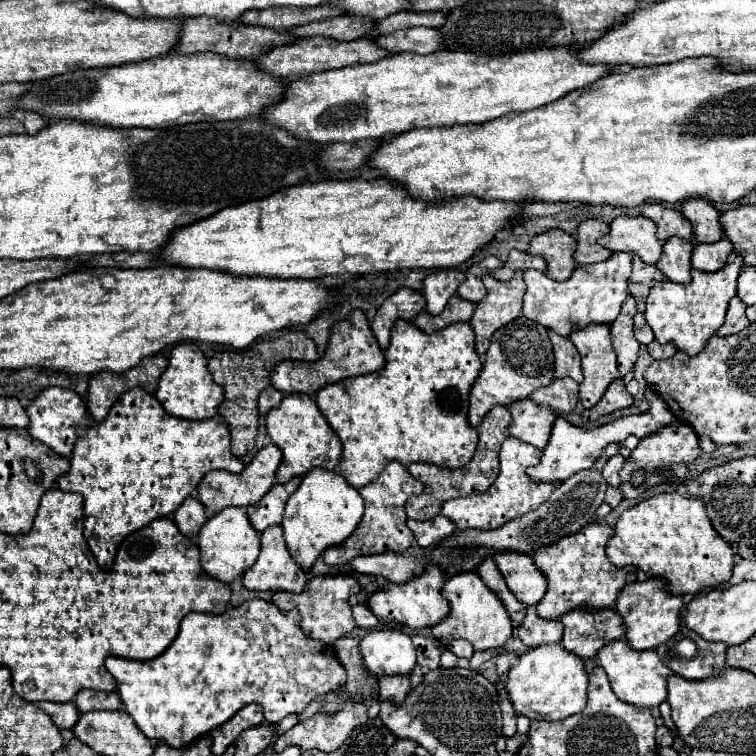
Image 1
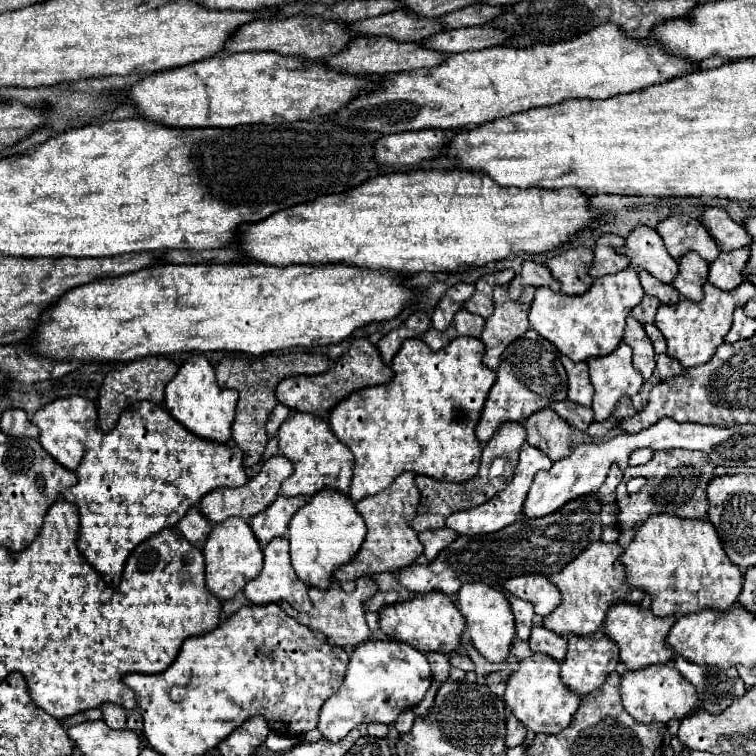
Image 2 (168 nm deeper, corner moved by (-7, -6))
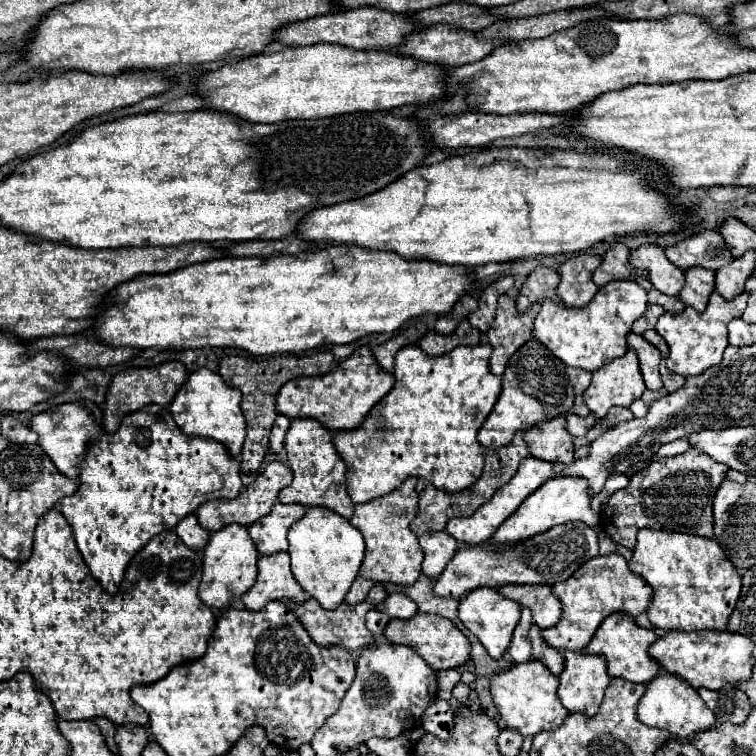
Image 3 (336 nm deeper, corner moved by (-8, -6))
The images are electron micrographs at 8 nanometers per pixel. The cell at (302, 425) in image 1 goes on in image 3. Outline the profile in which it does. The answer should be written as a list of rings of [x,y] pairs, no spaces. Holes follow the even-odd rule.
[[[296,419],[286,433],[286,455],[294,479],[288,489],[280,491],[280,503],[296,503],[304,507],[324,507],[346,519],[354,515],[354,503],[346,493],[346,463],[340,459],[332,443],[332,433],[316,419]]]

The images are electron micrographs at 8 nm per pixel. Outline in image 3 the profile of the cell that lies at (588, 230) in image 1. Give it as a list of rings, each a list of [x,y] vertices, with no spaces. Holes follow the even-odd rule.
[[[624,243],[612,245],[604,255],[602,265],[592,275],[594,283],[604,287],[610,281],[630,281],[630,277],[634,277],[634,267],[628,263],[628,255],[630,249]]]

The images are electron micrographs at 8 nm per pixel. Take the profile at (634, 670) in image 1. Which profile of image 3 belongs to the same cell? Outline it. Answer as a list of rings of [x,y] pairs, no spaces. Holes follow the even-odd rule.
[[[660,673],[656,679],[652,679],[652,683],[646,685],[646,693],[642,695],[640,707],[638,707],[638,719],[644,721],[648,727],[666,729],[670,735],[682,737],[682,739],[692,737],[700,731],[708,731],[716,725],[716,715],[708,711],[698,691],[688,687],[688,683],[680,683],[680,679],[668,677],[664,673]]]

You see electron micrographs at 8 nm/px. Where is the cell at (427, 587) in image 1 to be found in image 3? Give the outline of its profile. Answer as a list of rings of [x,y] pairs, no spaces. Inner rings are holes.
[[[416,613],[412,619],[406,619],[406,621],[404,619],[392,619],[386,625],[384,635],[390,643],[412,647],[418,655],[422,655],[422,659],[434,671],[456,669],[456,667],[462,667],[470,659],[470,641],[466,639],[466,635],[450,619],[438,617],[438,615]]]

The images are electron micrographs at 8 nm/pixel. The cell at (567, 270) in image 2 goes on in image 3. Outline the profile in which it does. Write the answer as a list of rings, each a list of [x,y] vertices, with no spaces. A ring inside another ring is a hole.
[[[576,255],[562,263],[560,267],[560,287],[558,297],[566,307],[586,307],[592,297],[598,293],[598,287],[592,281],[592,273],[600,267],[602,259],[596,255]]]

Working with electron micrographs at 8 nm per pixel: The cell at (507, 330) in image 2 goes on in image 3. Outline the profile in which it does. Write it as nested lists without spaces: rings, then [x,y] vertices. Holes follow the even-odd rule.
[[[500,295],[498,299],[498,317],[494,327],[488,329],[486,341],[494,347],[490,357],[490,371],[494,375],[502,375],[508,359],[532,339],[532,323],[540,311],[540,305],[530,307],[526,313],[516,311],[516,299],[508,295]]]

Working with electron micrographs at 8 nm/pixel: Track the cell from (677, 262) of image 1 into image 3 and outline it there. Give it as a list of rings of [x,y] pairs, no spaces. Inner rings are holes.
[[[692,267],[686,271],[686,285],[680,291],[680,301],[696,311],[704,311],[708,305],[708,297],[714,291],[714,271]]]

